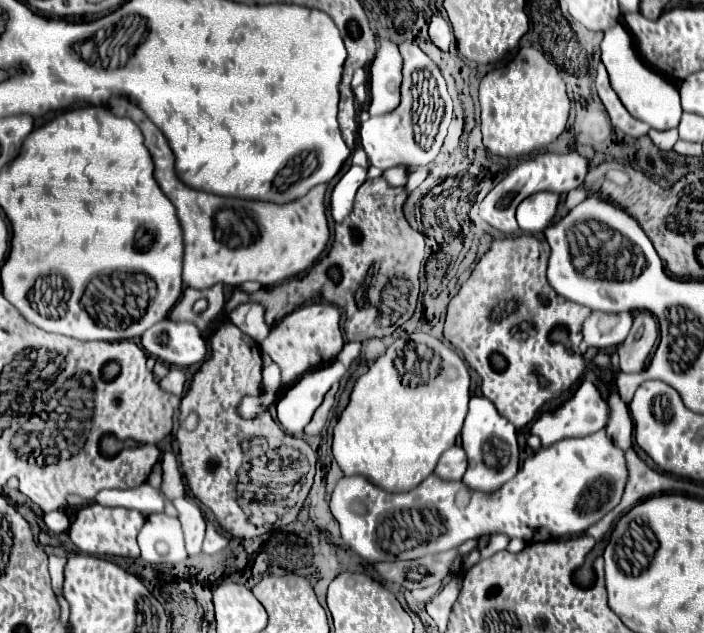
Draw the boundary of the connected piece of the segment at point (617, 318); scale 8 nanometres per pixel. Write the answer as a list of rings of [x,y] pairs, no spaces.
[[[592,311],[582,325],[584,341],[596,349],[608,349],[620,345],[632,325],[630,313],[602,313]]]

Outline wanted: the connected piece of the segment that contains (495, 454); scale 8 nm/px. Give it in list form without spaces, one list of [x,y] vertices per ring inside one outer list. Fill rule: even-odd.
[[[484,396],[470,398],[470,411],[462,427],[462,447],[468,455],[468,469],[462,481],[470,489],[496,491],[506,481],[510,481],[518,471],[520,451],[518,451],[518,441],[516,441],[516,427],[506,417],[502,417],[496,411],[494,403]]]

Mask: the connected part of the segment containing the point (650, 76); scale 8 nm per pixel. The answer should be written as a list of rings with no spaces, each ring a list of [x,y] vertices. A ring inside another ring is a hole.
[[[618,23],[612,29],[606,31],[604,41],[602,41],[602,63],[606,65],[606,71],[610,75],[610,85],[624,103],[624,107],[640,121],[648,123],[652,129],[666,131],[666,129],[676,129],[682,107],[680,107],[680,95],[678,89],[668,83],[660,73],[652,71],[646,67],[642,57],[636,51],[634,39],[628,33],[628,29]]]

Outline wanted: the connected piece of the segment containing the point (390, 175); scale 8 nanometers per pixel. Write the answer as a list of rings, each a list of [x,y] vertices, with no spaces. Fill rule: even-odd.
[[[404,165],[390,167],[390,169],[384,171],[382,177],[384,177],[386,183],[390,183],[392,187],[404,187],[406,181],[408,181],[408,167],[404,167]]]

